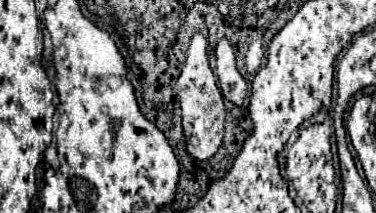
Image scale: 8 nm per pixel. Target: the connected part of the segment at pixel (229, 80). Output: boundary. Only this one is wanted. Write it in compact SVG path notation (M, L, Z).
M221 37L215 47L217 57L217 79L221 93L227 101L241 107L243 99L247 97L247 81L241 77L241 73L235 67L235 49L227 37Z

